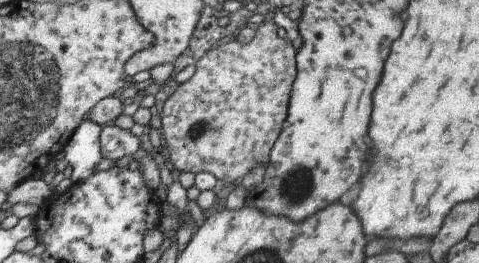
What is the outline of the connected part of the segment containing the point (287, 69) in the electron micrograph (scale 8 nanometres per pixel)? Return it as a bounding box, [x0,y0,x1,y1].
[160,20,297,189]

